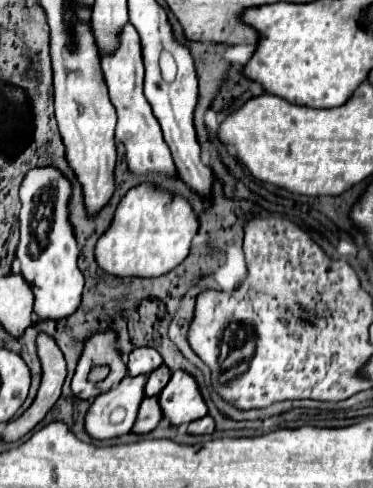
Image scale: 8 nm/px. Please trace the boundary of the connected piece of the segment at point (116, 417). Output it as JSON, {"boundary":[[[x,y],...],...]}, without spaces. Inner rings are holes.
{"boundary":[[[126,375],[116,387],[98,395],[84,415],[84,431],[98,441],[128,433],[144,399],[146,377]]]}

